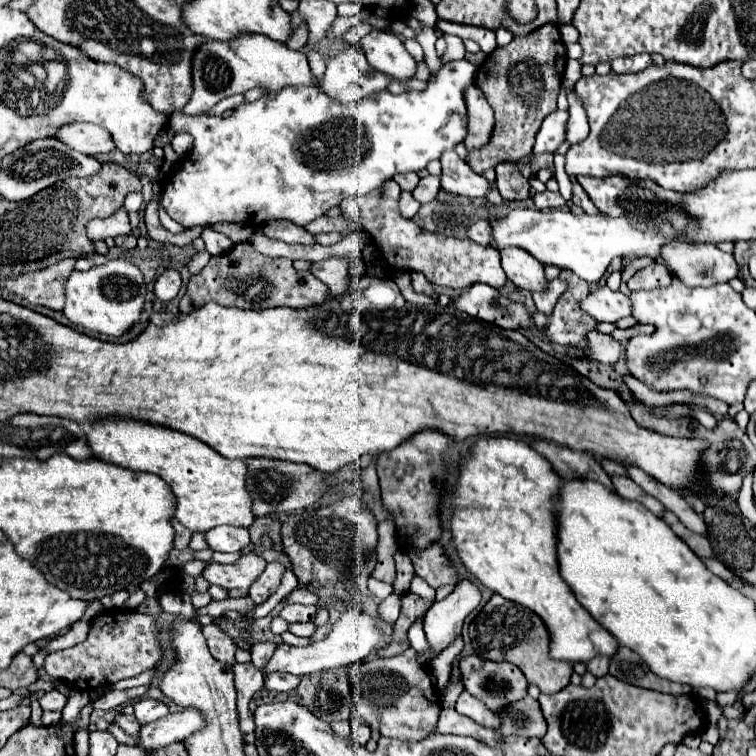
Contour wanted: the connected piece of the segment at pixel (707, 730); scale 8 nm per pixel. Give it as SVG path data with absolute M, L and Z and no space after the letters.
M706 724L704 730L700 730L700 738L702 738L702 742L710 742L714 746L718 742L718 738L720 738L716 724Z

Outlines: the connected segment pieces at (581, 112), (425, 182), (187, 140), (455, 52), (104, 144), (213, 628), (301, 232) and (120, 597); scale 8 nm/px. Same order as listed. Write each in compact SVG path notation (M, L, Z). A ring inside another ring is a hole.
M574 88L568 90L568 102L570 102L570 120L568 120L566 140L570 144L578 144L582 142L582 138L588 136L588 118L586 118L586 110L582 108L582 100L578 98Z
M426 176L426 178L420 178L418 186L412 190L412 196L420 204L428 204L436 198L438 190L440 190L440 178L438 176Z
M176 134L172 140L172 148L176 150L178 156L186 156L190 152L190 146L192 146L190 134Z
M443 35L443 37L447 43L449 61L463 59L466 51L462 39L454 35Z
M80 122L66 124L58 130L58 134L54 134L54 138L88 156L106 154L116 148L110 134L94 124L80 124Z
M216 624L202 626L202 634L208 640L208 648L210 648L212 656L216 660L232 666L234 664L234 652L236 652L236 644L232 642L232 638L222 628L218 628Z
M274 220L262 226L262 232L268 238L278 238L288 244L316 244L316 238L302 226L294 226L286 220Z
M121 590L115 592L112 595L105 596L101 599L101 603L106 609L112 609L114 607L122 606L126 600L129 598L129 592L127 590Z

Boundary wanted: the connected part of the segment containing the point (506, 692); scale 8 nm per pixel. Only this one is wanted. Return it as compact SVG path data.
M472 654L462 658L460 672L464 688L492 712L502 712L528 692L524 674L510 662L490 662Z

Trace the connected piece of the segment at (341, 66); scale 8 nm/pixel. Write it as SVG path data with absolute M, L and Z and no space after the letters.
M360 46L348 48L328 60L322 78L322 92L340 102L356 102L370 94L386 90L390 78L374 70Z

